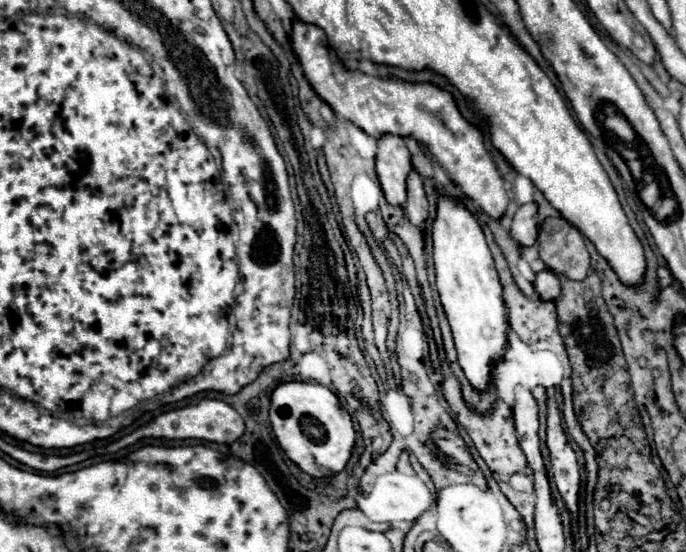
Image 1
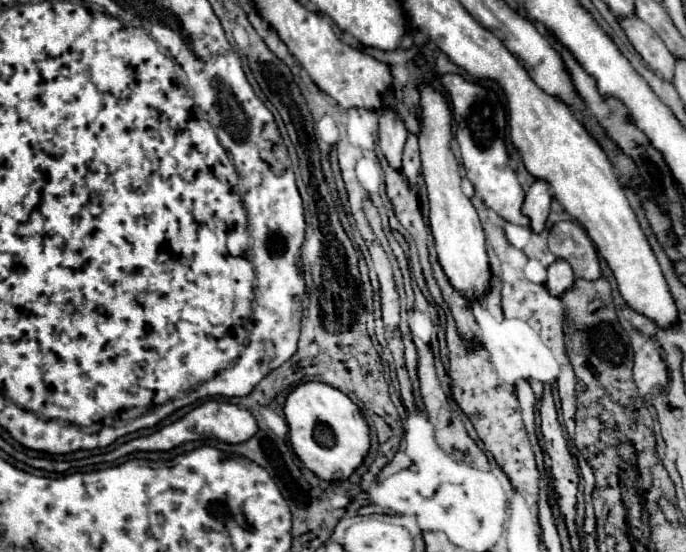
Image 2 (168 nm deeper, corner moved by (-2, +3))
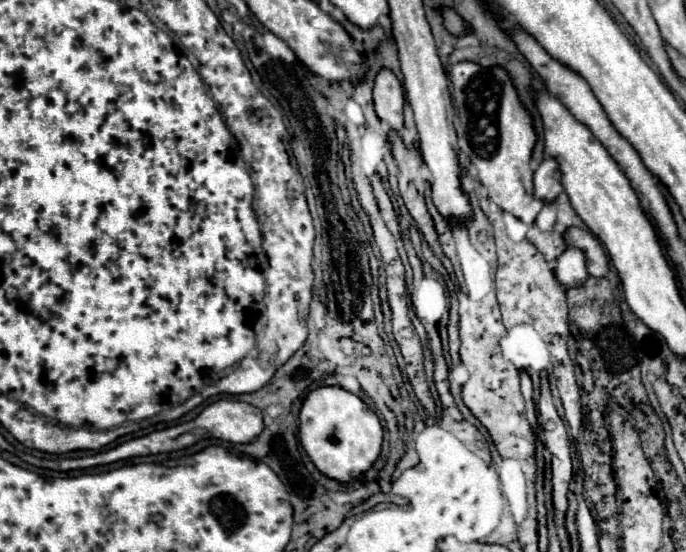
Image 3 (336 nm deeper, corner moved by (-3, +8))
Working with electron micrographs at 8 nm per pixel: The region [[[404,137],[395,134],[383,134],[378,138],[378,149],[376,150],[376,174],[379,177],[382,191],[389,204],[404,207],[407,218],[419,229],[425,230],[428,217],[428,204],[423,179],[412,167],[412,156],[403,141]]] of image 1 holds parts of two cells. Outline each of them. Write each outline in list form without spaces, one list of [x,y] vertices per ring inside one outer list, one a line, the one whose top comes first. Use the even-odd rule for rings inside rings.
[[[383,134],[378,138],[376,174],[389,204],[404,207],[407,200],[407,176],[412,169],[412,156],[404,137]]]
[[[414,167],[407,176],[407,200],[404,204],[407,218],[419,229],[425,230],[428,217],[428,204],[423,179]]]

